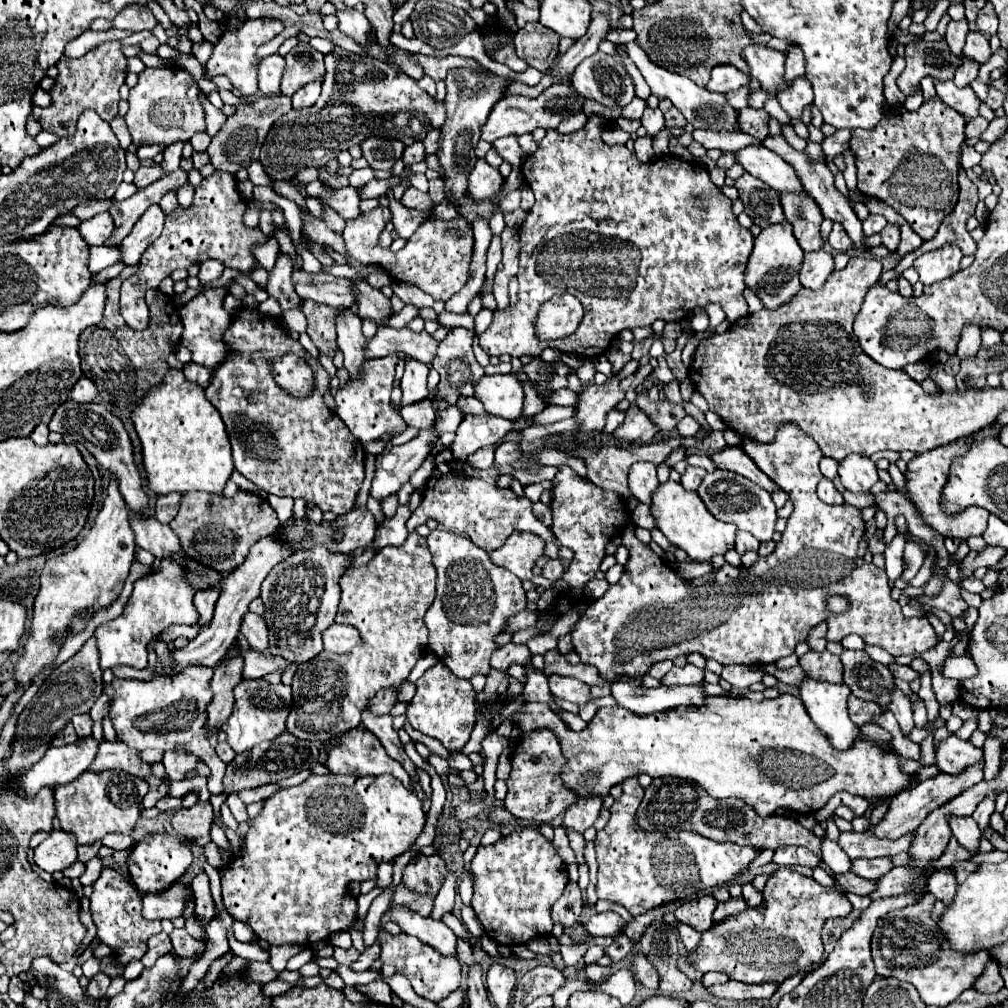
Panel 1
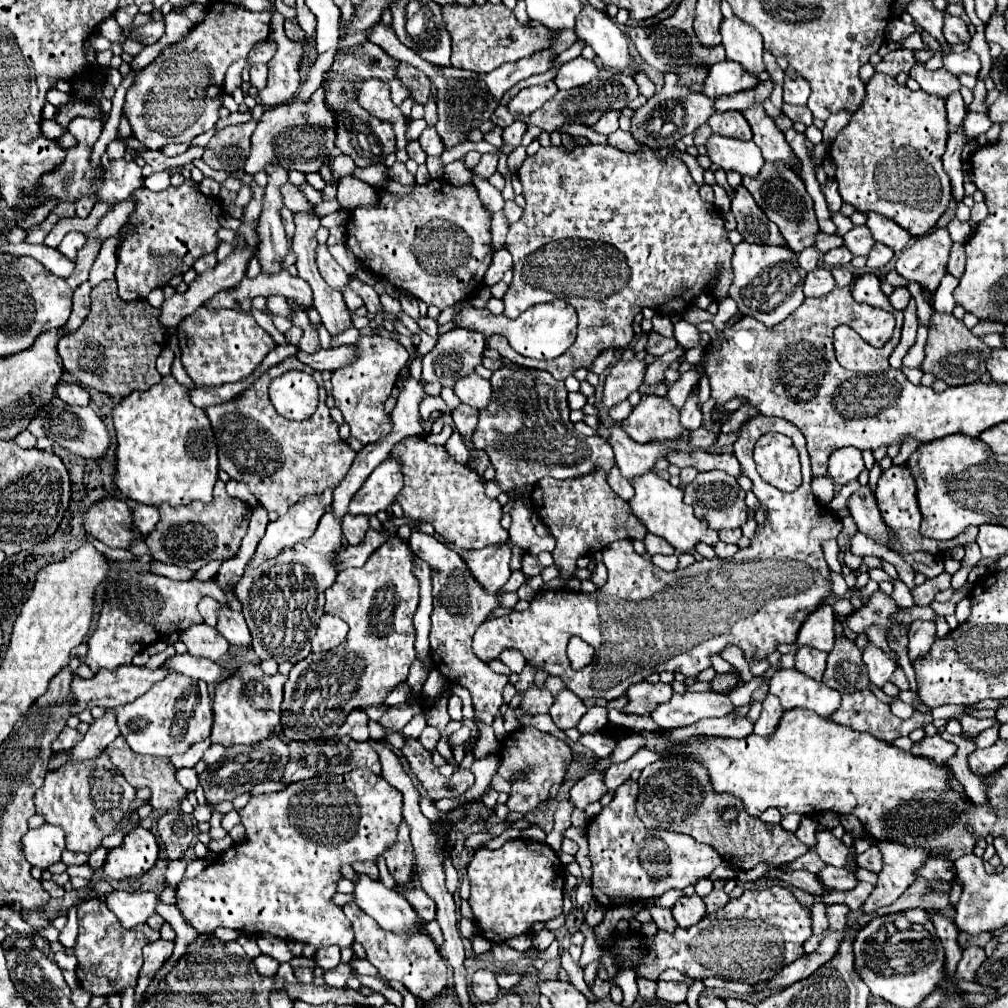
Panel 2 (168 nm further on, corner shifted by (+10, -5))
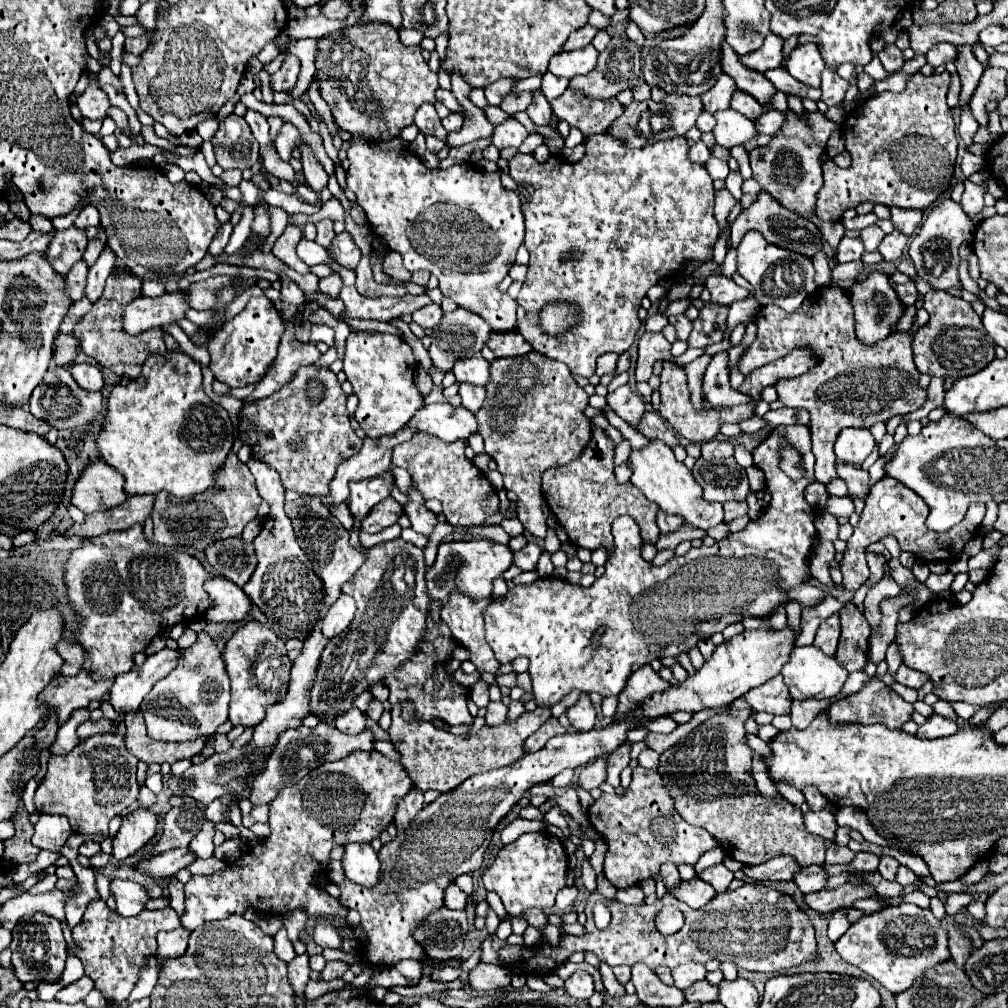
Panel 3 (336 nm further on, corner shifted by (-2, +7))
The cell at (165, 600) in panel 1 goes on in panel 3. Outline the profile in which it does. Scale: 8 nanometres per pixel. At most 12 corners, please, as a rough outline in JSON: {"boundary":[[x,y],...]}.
{"boundary":[[141,524],[65,562],[83,670],[207,610],[203,562]]}

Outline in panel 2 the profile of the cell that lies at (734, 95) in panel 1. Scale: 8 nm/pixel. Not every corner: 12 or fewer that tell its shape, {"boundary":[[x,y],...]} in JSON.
{"boundary":[[663,86],[631,118],[631,134],[653,150],[693,134],[715,100]]}

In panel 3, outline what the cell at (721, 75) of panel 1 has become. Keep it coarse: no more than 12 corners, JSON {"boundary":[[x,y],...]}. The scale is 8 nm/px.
{"boundary":[[769,32],[763,46],[741,56],[761,74],[783,62],[783,40]]}

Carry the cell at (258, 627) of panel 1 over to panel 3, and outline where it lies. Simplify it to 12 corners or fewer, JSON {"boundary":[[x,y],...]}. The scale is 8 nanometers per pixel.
{"boundary":[[207,580],[207,622],[251,618],[251,600],[231,580]]}

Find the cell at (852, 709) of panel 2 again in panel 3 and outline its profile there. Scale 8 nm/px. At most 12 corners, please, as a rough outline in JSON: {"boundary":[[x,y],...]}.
{"boundary":[[885,682],[829,706],[831,724],[885,724],[899,730],[913,706]]}

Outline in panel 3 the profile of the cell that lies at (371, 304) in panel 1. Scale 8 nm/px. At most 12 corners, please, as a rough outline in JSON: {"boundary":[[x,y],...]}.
{"boundary":[[331,220],[317,222],[315,242],[323,248],[331,246],[335,238]]}

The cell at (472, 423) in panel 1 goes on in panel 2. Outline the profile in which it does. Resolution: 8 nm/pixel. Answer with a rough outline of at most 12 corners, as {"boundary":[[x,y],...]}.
{"boundary":[[457,406],[451,414],[457,432],[471,440],[477,428],[475,408]]}

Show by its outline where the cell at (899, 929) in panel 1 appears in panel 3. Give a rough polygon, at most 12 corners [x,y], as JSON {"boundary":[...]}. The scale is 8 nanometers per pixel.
{"boundary":[[905,902],[835,942],[893,994],[951,958],[931,910]]}

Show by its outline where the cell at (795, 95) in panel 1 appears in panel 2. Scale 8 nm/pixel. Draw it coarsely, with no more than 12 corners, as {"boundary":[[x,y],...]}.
{"boundary":[[785,70],[783,102],[805,106],[809,84]]}

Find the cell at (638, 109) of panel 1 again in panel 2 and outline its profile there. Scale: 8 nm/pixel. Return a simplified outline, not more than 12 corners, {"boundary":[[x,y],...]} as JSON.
{"boundary":[[619,110],[607,112],[593,130],[611,134],[619,128]]}

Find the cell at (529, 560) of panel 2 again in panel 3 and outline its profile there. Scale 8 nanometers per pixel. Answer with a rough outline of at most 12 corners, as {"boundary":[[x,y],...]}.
{"boundary":[[527,542],[521,550],[513,552],[517,568],[535,570],[541,548]]}

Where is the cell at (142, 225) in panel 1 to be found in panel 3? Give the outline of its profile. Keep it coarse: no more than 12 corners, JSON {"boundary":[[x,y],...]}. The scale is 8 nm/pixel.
{"boundary":[[105,248],[89,268],[85,298],[99,300],[115,254]]}

